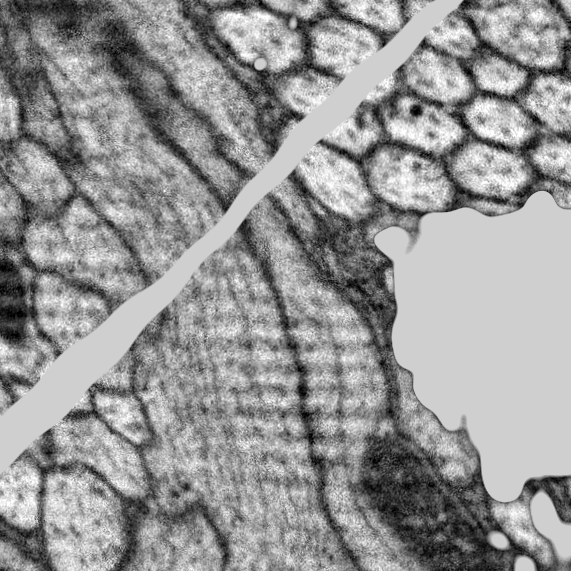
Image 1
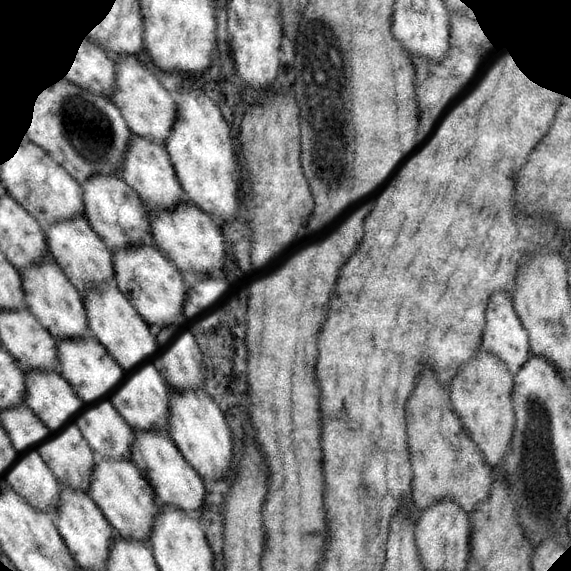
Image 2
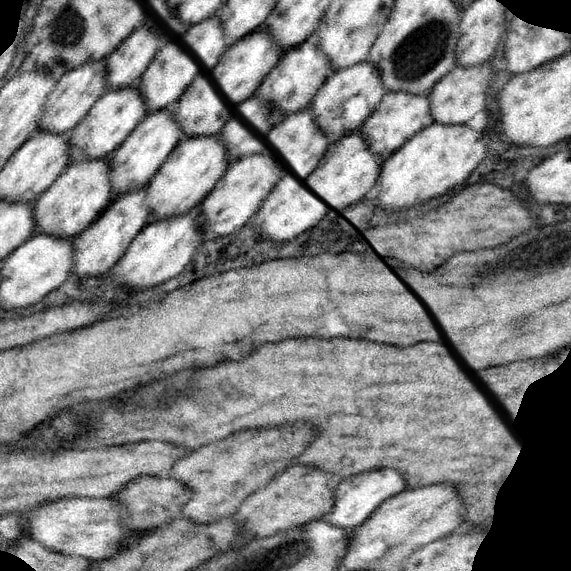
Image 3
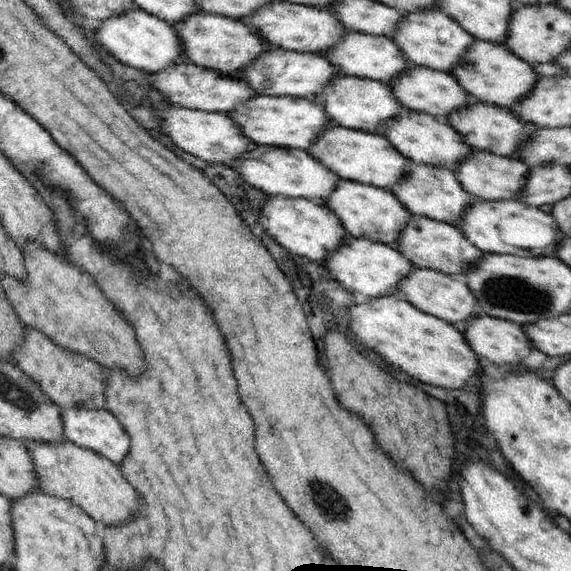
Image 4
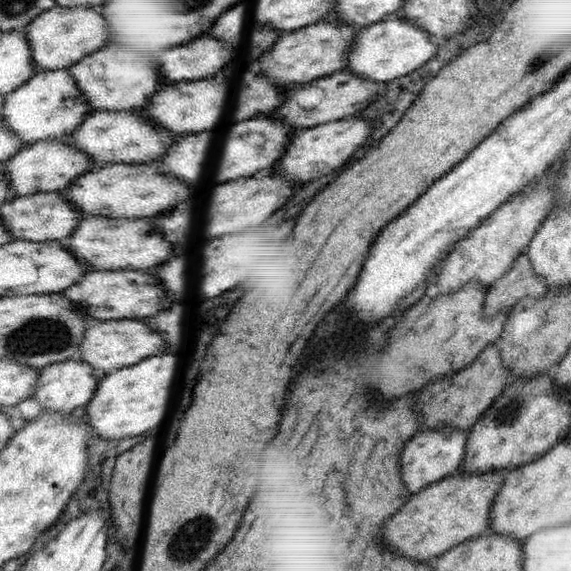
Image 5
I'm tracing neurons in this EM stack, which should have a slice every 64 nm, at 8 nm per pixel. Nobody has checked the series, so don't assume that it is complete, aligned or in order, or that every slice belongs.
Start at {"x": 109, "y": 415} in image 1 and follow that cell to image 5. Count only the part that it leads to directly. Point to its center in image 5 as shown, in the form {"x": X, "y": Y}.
{"x": 431, "y": 454}

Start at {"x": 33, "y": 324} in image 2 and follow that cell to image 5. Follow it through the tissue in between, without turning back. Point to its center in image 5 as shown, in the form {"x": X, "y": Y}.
{"x": 107, "y": 137}

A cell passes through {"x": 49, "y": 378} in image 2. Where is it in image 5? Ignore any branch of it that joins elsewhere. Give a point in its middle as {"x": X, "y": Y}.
{"x": 202, "y": 104}

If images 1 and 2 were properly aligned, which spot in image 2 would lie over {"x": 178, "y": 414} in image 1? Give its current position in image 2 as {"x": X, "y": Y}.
{"x": 457, "y": 312}

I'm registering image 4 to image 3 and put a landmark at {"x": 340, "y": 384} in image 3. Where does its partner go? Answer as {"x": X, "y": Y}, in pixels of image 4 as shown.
{"x": 181, "y": 359}

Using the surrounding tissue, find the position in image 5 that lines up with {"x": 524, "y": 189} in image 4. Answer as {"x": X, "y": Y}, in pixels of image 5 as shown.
{"x": 1, "y": 229}

